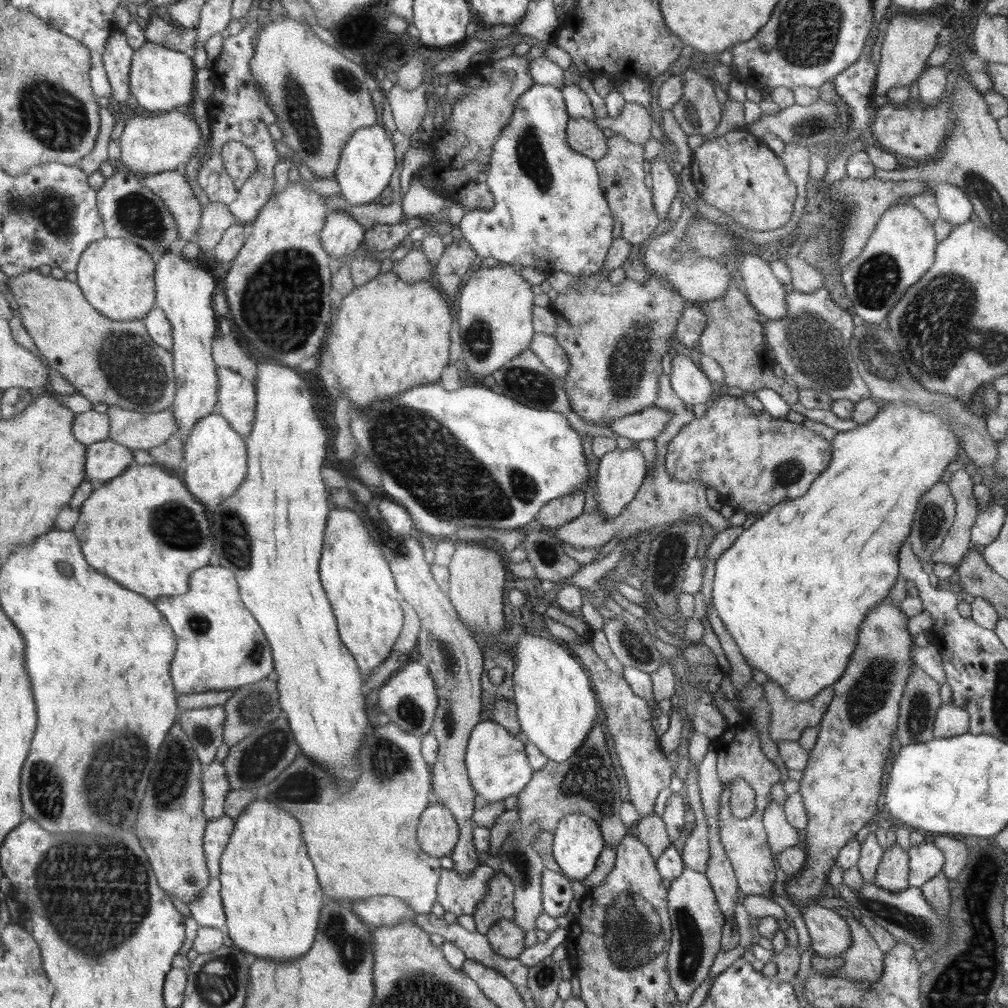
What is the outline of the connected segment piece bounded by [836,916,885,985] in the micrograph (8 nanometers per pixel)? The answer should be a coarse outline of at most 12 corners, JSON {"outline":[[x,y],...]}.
{"outline":[[858,916],[846,917],[851,945],[836,977],[876,983],[885,953]]}

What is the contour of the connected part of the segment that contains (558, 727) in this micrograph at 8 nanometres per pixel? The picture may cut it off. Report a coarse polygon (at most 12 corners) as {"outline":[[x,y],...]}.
{"outline":[[556,639],[514,657],[521,731],[564,763],[595,725],[587,671]]}

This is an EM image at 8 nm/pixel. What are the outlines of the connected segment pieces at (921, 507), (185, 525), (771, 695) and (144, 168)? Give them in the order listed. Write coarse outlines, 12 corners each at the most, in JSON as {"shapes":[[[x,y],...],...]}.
{"shapes":[[[948,483],[918,503],[908,540],[932,562],[956,518]],[[110,438],[73,533],[88,564],[150,600],[208,565],[205,507]],[[770,680],[767,735],[776,743],[797,741],[818,727],[834,696],[834,685],[808,700],[791,699]],[[132,113],[119,138],[137,176],[178,170],[200,145],[197,122]]]}

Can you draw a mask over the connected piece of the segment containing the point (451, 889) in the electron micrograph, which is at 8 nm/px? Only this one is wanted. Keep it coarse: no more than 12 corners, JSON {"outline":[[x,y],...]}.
{"outline":[[479,864],[462,876],[441,867],[437,901],[445,911],[472,915],[495,871]]}

